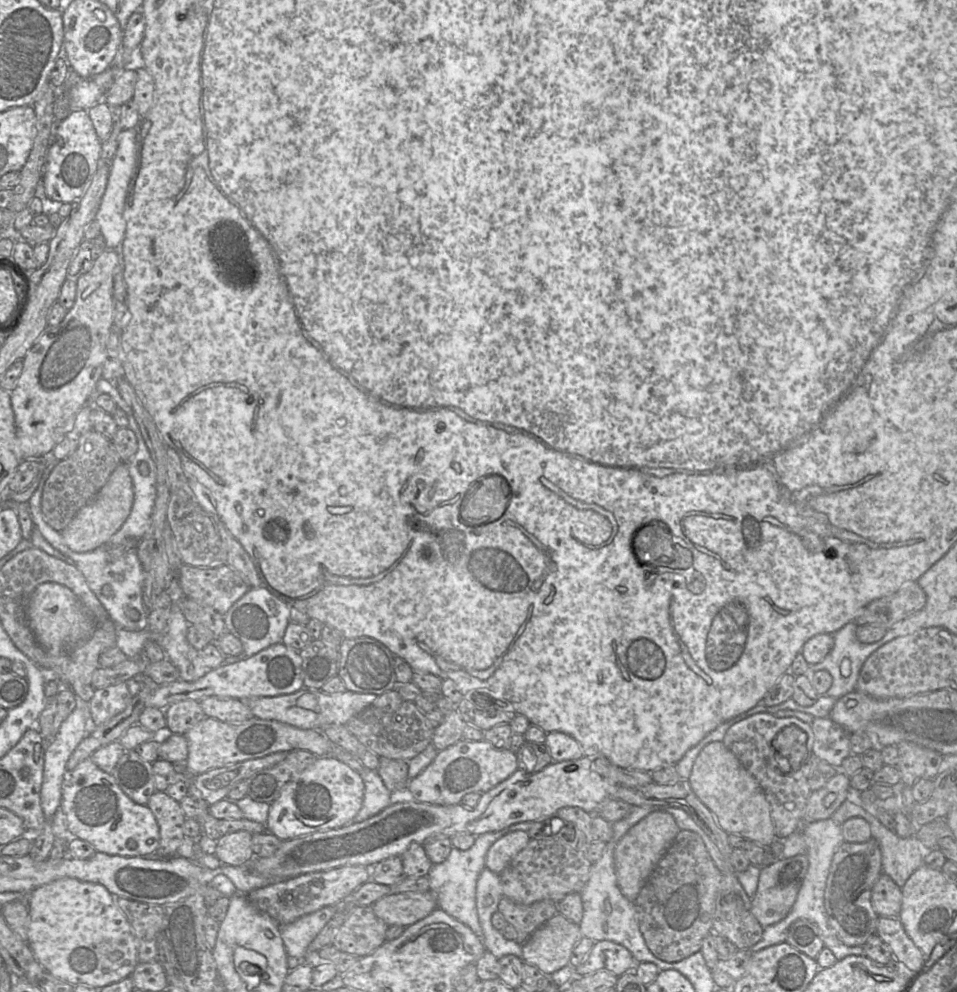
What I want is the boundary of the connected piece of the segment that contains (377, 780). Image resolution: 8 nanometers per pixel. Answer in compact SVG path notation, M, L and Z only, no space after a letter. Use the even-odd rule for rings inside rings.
M364 769L363 772L357 772L361 775L365 791L363 804L360 811L353 819L353 823L362 822L382 810L396 803L394 794L384 785L377 770Z

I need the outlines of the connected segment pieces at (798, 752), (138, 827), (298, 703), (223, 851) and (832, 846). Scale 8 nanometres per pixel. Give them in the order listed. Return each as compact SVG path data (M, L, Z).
M795 725L787 726L776 735L773 746L796 771L807 757L807 734Z
M88 758L67 774L62 785L61 808L66 818L70 836L88 841L97 852L125 857L150 855L157 851L160 830L155 816L147 805L131 800L118 786L112 774L104 772Z
M303 687L297 692L271 697L255 697L246 701L253 715L263 720L275 720L299 729L318 729L331 724L346 723L370 706L379 695L363 694L345 690L342 693L326 694L320 689Z
M240 830L223 835L217 842L215 855L222 864L230 866L245 865L254 858L252 834Z
M832 818L817 820L805 824L801 829L801 833L803 834L807 845L809 867L797 895L797 899L784 919L764 927L762 938L759 942L749 948L750 951L752 951L752 953L757 952L766 947L784 942L790 925L798 919L806 919L817 926L824 946L832 951L838 961L850 955L865 956L865 951L862 946L847 946L836 937L835 931L828 924L824 905L824 893L830 866L835 853L844 842L841 825L837 824Z

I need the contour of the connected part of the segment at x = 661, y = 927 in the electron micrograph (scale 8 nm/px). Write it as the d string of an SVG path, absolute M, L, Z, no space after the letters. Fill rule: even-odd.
M680 830L634 902L639 929L655 957L678 962L701 950L703 939L714 933L713 917L721 880L722 872L699 834Z

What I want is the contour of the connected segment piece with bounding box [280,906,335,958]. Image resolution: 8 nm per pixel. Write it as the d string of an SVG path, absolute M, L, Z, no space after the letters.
M332 906L323 907L280 927L286 953L290 957L306 957L307 948L318 933L335 915Z

